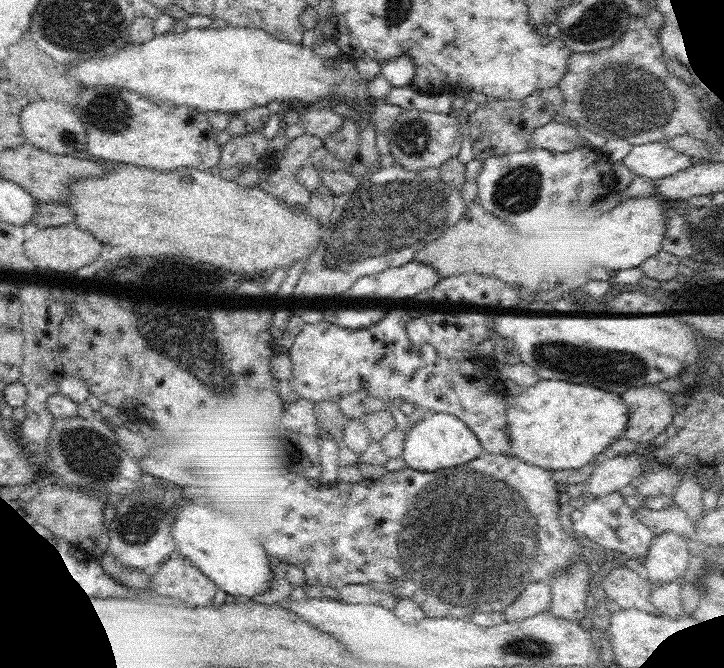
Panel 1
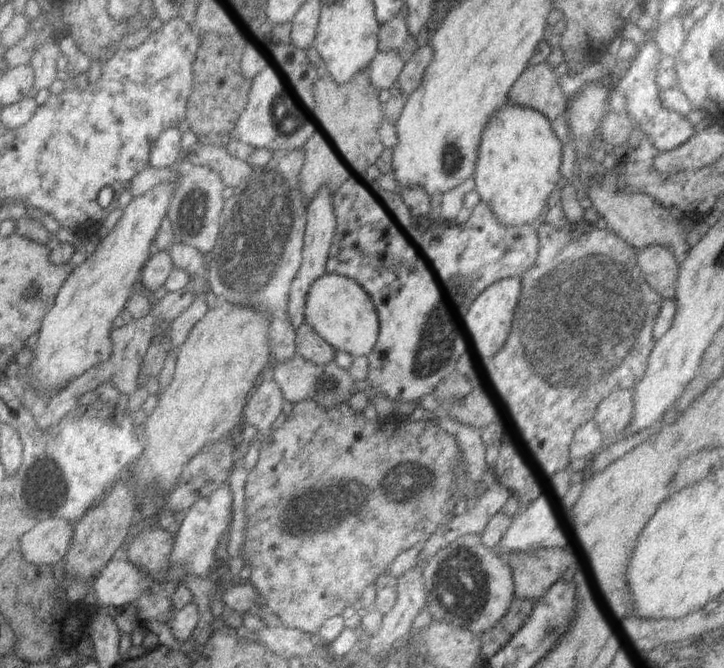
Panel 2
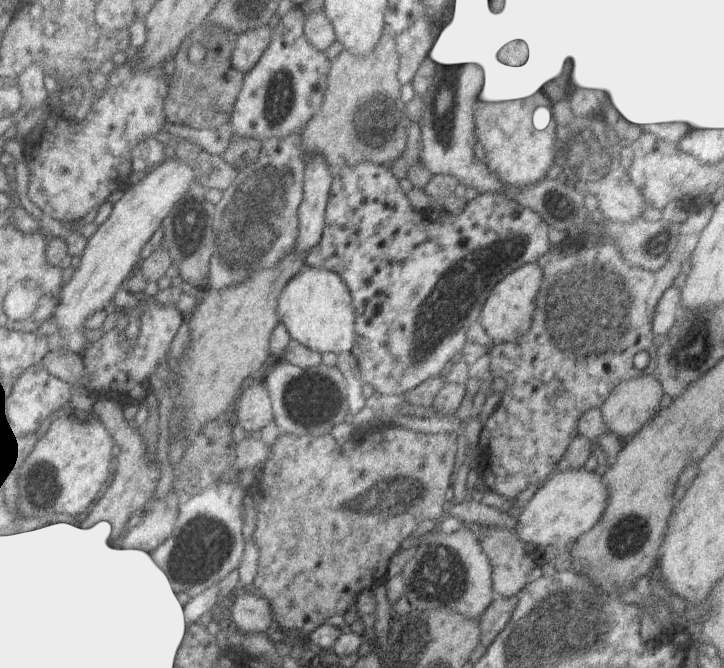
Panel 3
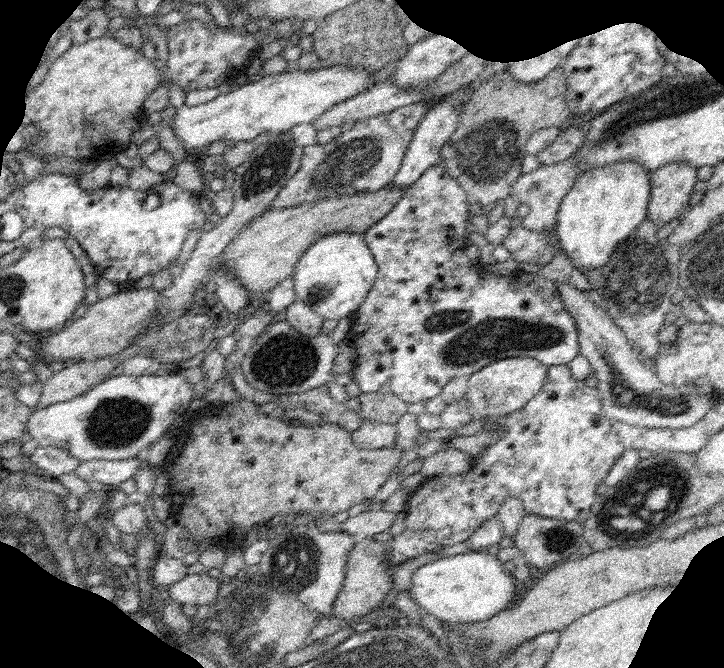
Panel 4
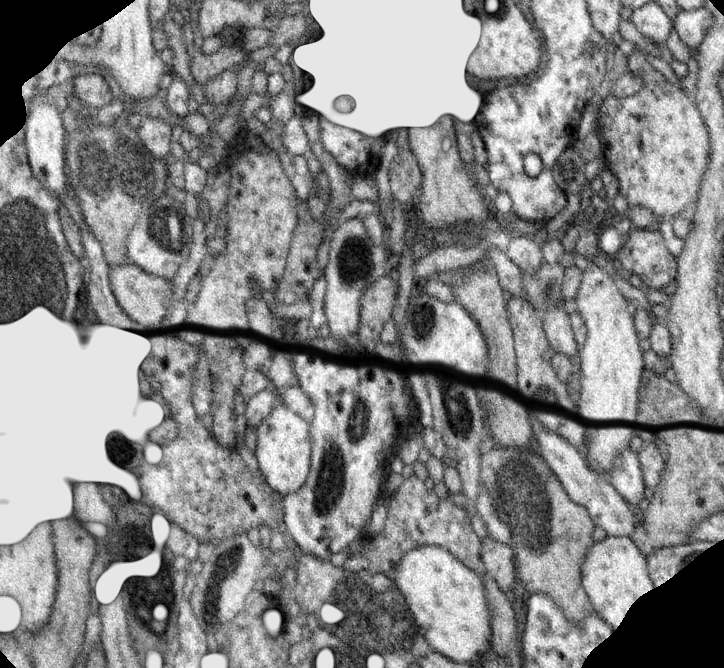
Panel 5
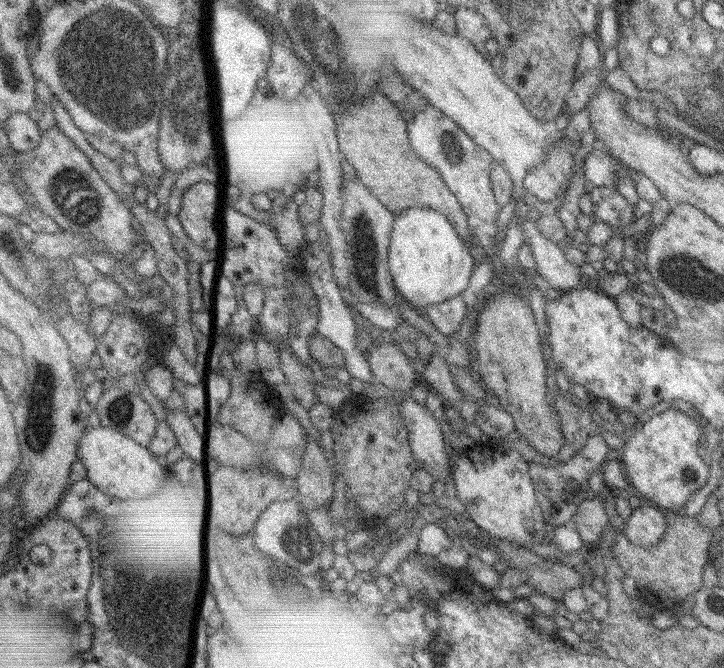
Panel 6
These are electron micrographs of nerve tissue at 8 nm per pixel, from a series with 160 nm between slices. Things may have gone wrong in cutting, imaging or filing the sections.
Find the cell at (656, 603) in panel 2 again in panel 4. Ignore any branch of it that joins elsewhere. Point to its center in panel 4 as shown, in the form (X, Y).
(610, 660)

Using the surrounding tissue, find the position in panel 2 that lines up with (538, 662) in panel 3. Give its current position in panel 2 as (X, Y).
(551, 653)

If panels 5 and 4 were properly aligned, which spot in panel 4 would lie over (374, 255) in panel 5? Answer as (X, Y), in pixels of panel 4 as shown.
(272, 343)

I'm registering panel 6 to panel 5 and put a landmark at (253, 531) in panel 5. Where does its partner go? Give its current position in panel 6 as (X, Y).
(154, 261)

